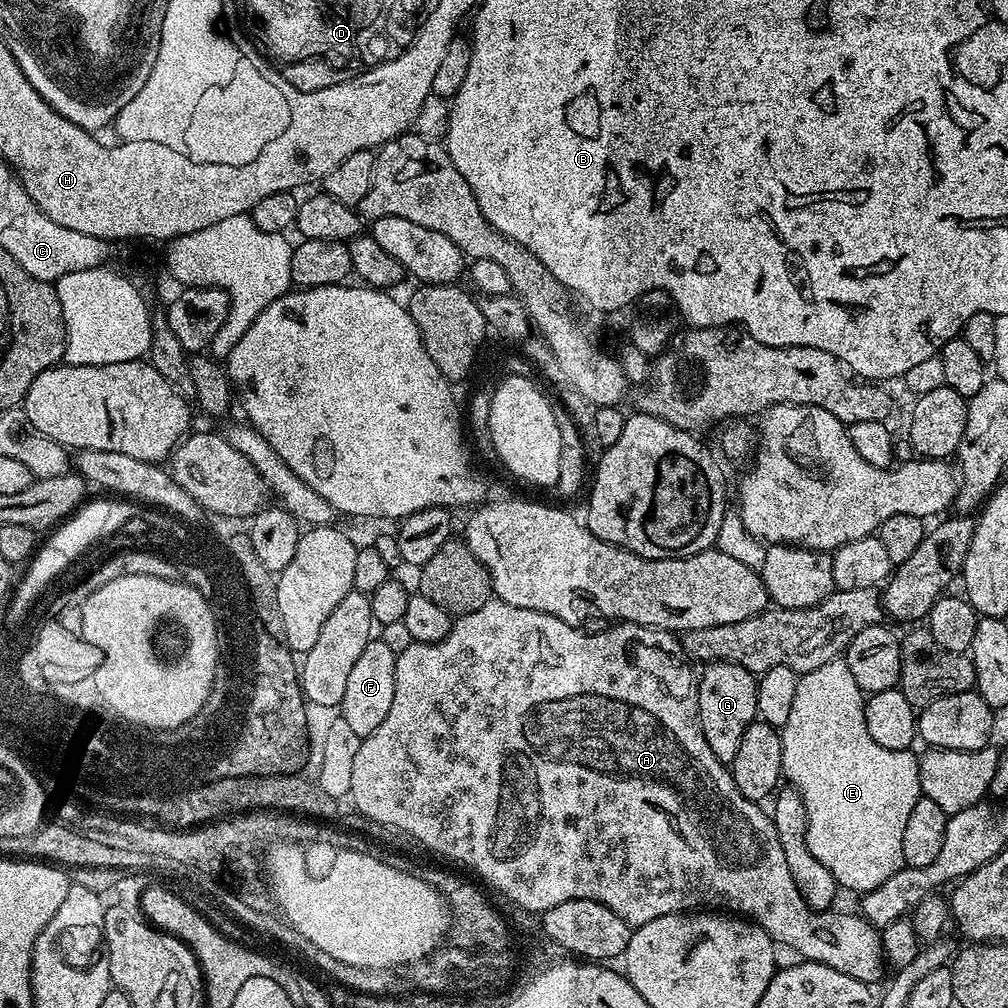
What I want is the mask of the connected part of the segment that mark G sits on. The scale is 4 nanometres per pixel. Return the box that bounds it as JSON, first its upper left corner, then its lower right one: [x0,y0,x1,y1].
[698,660,758,765]

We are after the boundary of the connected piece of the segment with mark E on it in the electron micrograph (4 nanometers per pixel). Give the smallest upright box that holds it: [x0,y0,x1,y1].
[780,658,921,894]

